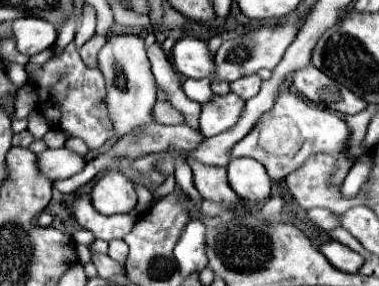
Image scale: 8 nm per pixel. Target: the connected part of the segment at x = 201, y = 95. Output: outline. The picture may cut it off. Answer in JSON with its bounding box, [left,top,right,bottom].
[183,78,213,104]

